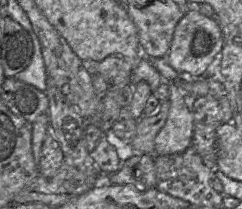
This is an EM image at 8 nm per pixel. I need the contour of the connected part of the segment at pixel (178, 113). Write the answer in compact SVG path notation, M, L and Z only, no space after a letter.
M169 81L169 112L164 126L155 137L155 154L170 155L185 151L193 138L194 119L190 100L174 82Z

